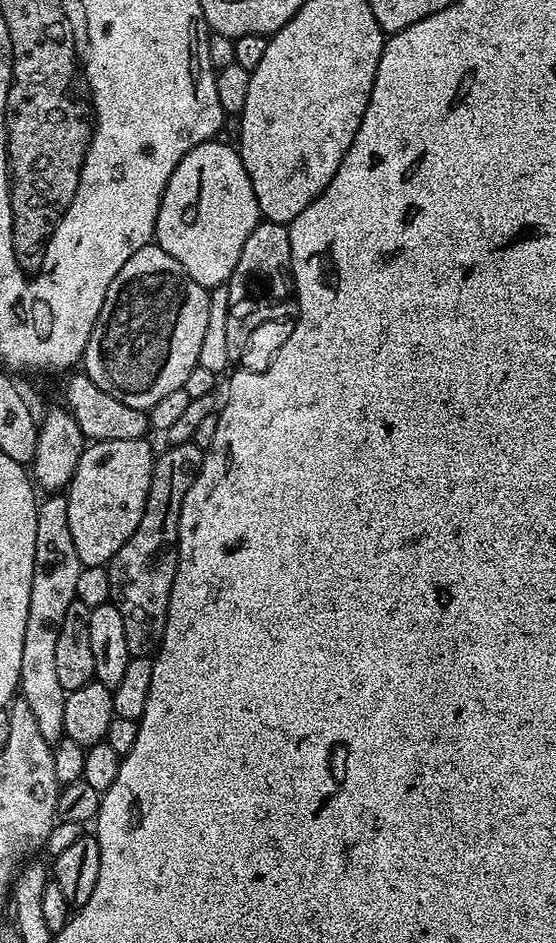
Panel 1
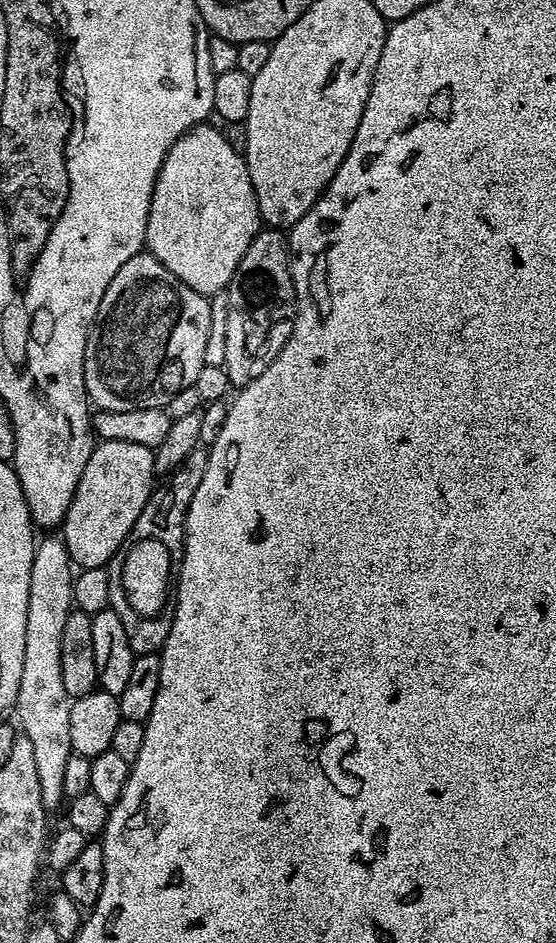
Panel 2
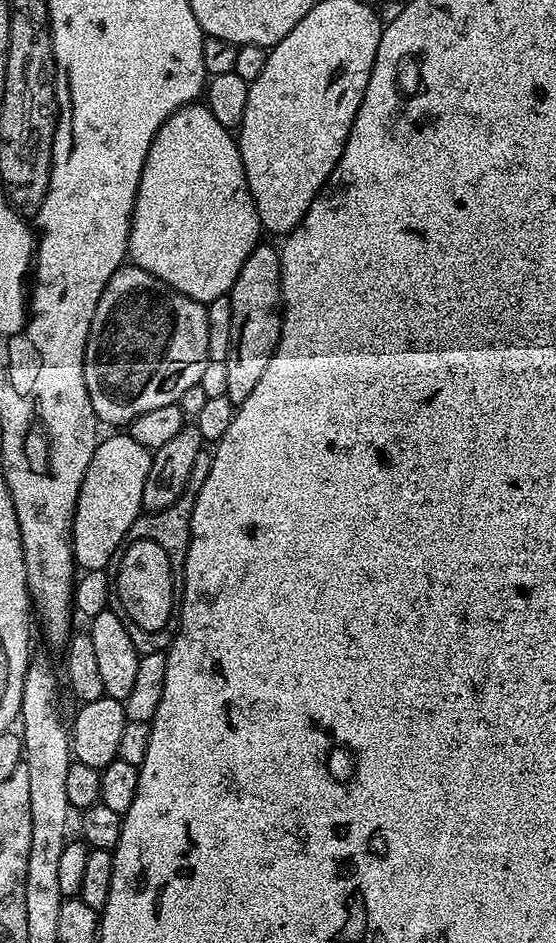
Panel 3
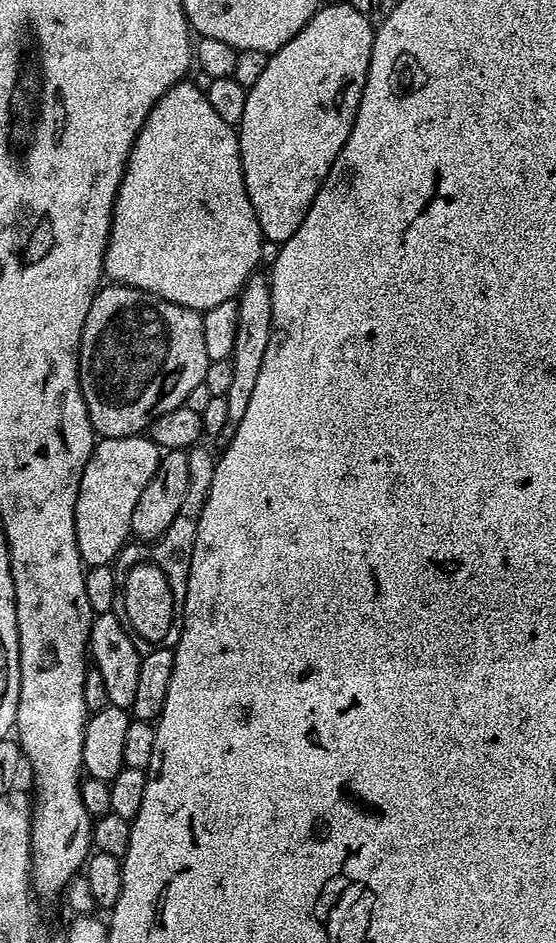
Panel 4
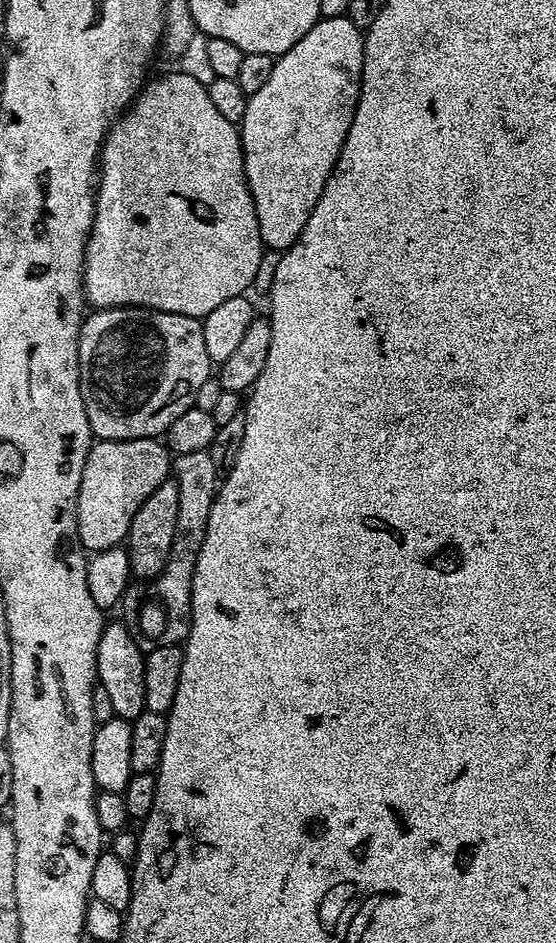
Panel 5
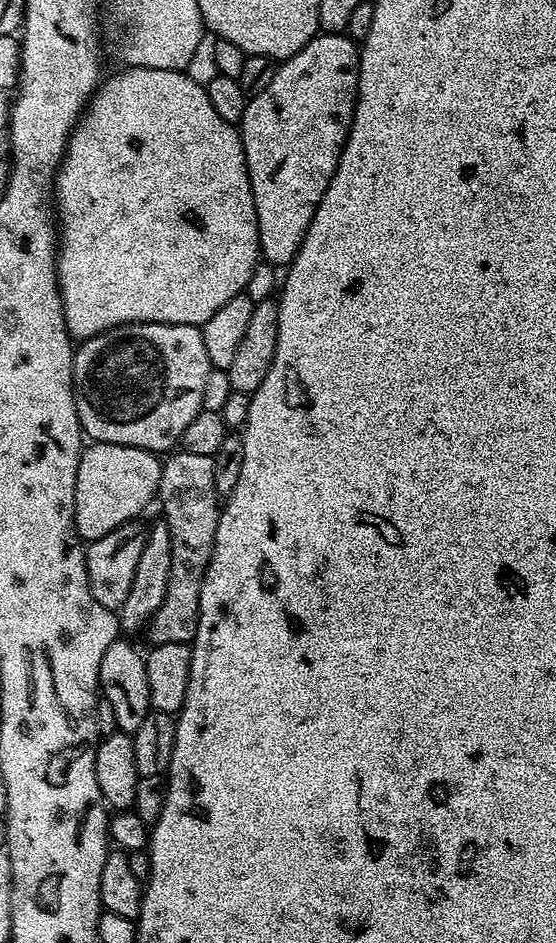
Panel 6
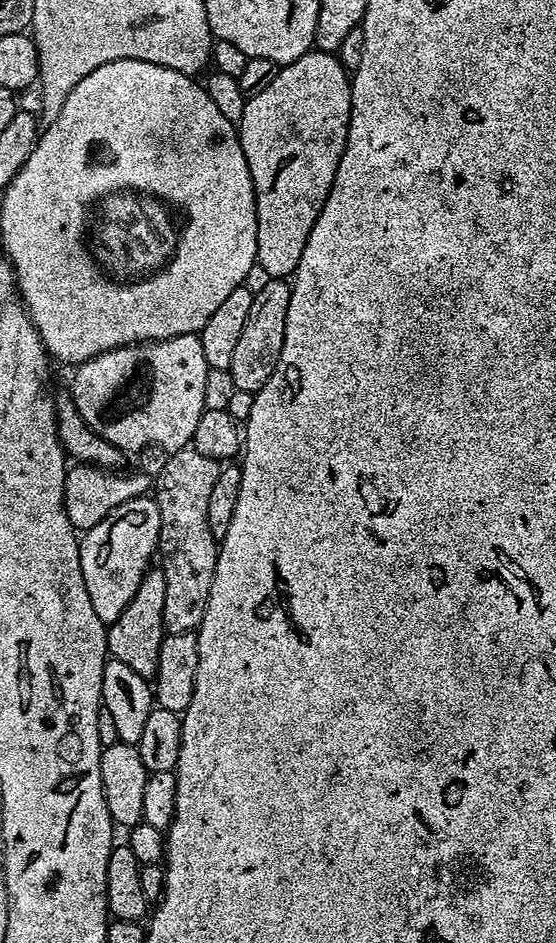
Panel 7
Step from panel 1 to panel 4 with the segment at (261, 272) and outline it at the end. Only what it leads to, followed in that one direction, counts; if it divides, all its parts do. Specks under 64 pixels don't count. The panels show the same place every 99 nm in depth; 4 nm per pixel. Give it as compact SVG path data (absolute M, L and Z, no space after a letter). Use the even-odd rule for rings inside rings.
M253 274L244 284L238 297L238 338L234 338L234 350L231 362L234 366L234 382L224 395L226 407L230 410L229 425L242 422L242 414L246 414L246 406L250 402L250 394L254 394L254 386L258 383L258 370L262 370L262 362L266 358L266 346L272 333L272 285L267 275Z

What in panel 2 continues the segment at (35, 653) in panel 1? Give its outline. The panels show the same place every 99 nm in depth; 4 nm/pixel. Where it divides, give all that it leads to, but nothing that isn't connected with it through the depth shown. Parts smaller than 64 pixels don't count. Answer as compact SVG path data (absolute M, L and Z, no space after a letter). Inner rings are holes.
M48 534L39 541L30 566L30 590L26 606L26 650L22 654L22 678L14 705L20 715L18 728L33 744L38 769L38 786L42 786L44 807L55 810L65 799L62 778L66 761L74 755L70 742L70 706L73 697L66 694L62 682L62 630L72 611L74 565L60 534Z

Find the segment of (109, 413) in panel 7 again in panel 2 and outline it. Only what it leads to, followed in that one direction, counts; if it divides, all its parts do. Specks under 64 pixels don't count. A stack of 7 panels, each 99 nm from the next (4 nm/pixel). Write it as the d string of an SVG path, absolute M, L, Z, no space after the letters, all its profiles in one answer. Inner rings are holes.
M151 254L131 256L114 274L114 282L106 286L102 302L98 306L96 320L88 332L86 358L84 359L84 381L88 399L102 412L129 412L138 406L136 392L151 384L179 385L191 388L198 378L198 370L205 366L206 338L210 338L212 306L209 297L190 290L186 282L174 278L158 258Z

